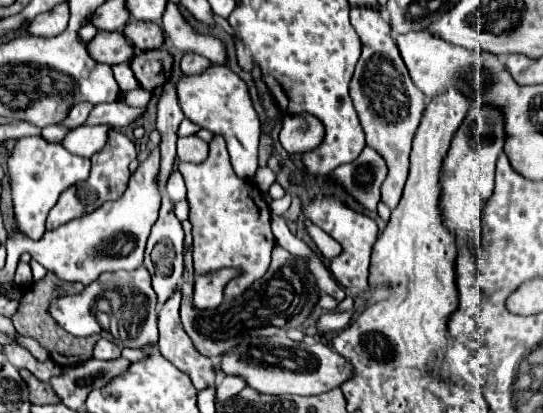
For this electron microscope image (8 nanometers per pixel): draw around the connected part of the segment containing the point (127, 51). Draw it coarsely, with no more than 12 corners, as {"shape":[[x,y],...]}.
{"shape":[[101,30],[89,44],[97,62],[121,64],[135,48],[123,32]]}

